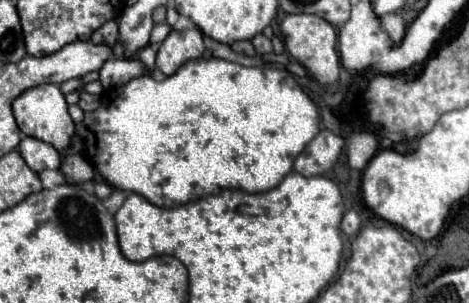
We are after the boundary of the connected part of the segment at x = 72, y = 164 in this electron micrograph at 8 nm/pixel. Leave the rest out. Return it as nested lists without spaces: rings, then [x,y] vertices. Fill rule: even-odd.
[[[79,153],[63,157],[59,171],[65,175],[67,183],[85,183],[95,177],[95,167]]]

